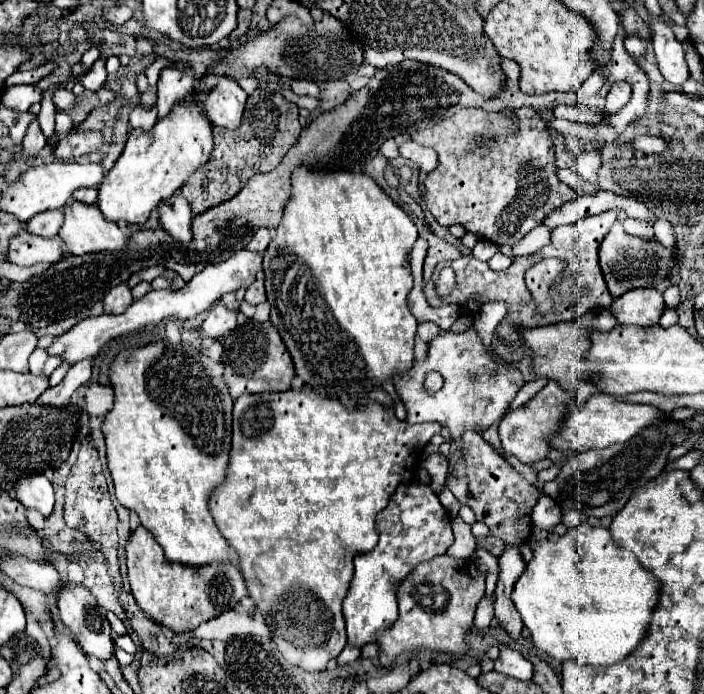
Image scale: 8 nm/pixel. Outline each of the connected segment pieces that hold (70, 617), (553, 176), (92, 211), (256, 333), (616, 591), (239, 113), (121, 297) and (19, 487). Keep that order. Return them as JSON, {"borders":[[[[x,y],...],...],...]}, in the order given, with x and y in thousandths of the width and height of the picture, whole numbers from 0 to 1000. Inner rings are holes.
{"borders":[[[[92,841],[84,853],[81,862],[81,876],[87,885],[87,896],[101,908],[101,914],[107,916],[107,922],[112,925],[115,937],[126,945],[126,948],[141,948],[143,954],[161,945],[161,922],[158,922],[158,905],[155,896],[149,890],[149,882],[138,873],[135,859],[118,844],[118,841]]],[[[686,156],[655,159],[652,164],[629,173],[626,179],[589,190],[584,202],[618,213],[624,222],[626,236],[618,251],[609,251],[604,259],[607,277],[601,291],[619,318],[631,327],[655,323],[666,334],[675,331],[675,337],[686,346],[729,354],[751,331],[766,326],[780,305],[820,285],[820,280],[791,256],[788,210],[780,193],[780,182],[757,156],[734,156],[729,159],[729,164],[692,161]],[[729,167],[734,170],[734,190],[729,190]]],[[[98,288],[89,300],[89,326],[84,331],[95,360],[107,369],[126,363],[166,363],[180,354],[178,334],[146,314],[141,297]]],[[[348,464],[328,476],[320,487],[320,507],[314,522],[320,524],[320,550],[328,562],[328,573],[339,573],[342,568],[365,568],[365,565],[405,565],[413,559],[413,548],[419,542],[419,527],[408,499],[402,496],[396,476],[385,464]]],[[[834,752],[805,764],[791,781],[777,775],[763,778],[754,784],[754,793],[757,807],[732,839],[726,865],[740,885],[746,905],[754,911],[760,934],[777,939],[794,954],[814,948],[845,960],[882,954],[891,942],[896,942],[896,937],[913,922],[919,896],[925,896],[925,879],[930,879],[930,867],[936,867],[933,833],[919,824],[893,793],[876,790],[862,761],[837,758]]],[[[311,112],[311,124],[291,138],[288,153],[303,179],[337,187],[345,173],[348,147],[351,135],[334,115]]],[[[180,409],[163,412],[146,432],[146,444],[152,452],[175,452],[186,438],[189,438],[189,427]]],[[[41,683],[41,686],[27,686],[21,695],[21,709],[27,723],[36,732],[50,732],[61,744],[70,744],[75,738],[75,700],[72,692],[64,683]]]]}

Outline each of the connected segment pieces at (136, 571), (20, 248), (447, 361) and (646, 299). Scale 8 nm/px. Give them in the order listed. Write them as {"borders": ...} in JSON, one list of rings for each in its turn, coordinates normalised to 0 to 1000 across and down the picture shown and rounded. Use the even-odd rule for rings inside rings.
{"borders":[[[[195,758],[195,764],[183,769],[178,793],[186,854],[197,876],[214,893],[243,905],[246,911],[277,908],[286,896],[325,879],[328,870],[337,870],[351,856],[345,830],[334,813],[317,810],[294,816],[260,816],[237,810],[232,790],[203,758]]],[[[27,331],[13,349],[10,378],[27,383],[47,383],[55,378],[78,380],[89,369],[89,354],[84,343],[50,343],[36,331]]],[[[666,473],[652,481],[641,476],[624,478],[609,493],[607,514],[589,519],[587,530],[575,539],[558,542],[558,553],[581,594],[581,608],[624,608],[626,614],[638,617],[641,631],[652,631],[663,620],[686,625],[689,620],[703,614],[720,597],[723,582],[729,579],[746,548],[732,527],[717,527],[700,519],[678,476]],[[612,533],[624,536],[632,548],[629,559],[618,568],[607,568],[601,562],[601,545]]],[[[905,415],[871,432],[868,450],[879,467],[902,467],[902,470],[930,470],[945,447],[942,424],[928,415]]]]}

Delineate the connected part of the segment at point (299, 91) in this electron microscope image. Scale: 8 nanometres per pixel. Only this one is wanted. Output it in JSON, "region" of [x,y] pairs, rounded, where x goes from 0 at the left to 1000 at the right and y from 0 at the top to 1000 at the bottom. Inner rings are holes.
{"region":[[[416,115],[413,118],[416,124],[416,133],[422,138],[453,138],[453,124],[447,118],[436,118],[436,115]]]}

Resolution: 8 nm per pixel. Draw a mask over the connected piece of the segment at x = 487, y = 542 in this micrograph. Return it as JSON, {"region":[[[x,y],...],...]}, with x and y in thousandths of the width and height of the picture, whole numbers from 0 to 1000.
{"region":[[[695,772],[695,775],[689,775],[689,778],[683,778],[680,781],[686,790],[692,790],[697,798],[703,798],[703,801],[712,801],[712,795],[717,793],[717,781],[714,778],[709,778],[709,775],[703,775],[703,772]]]}

